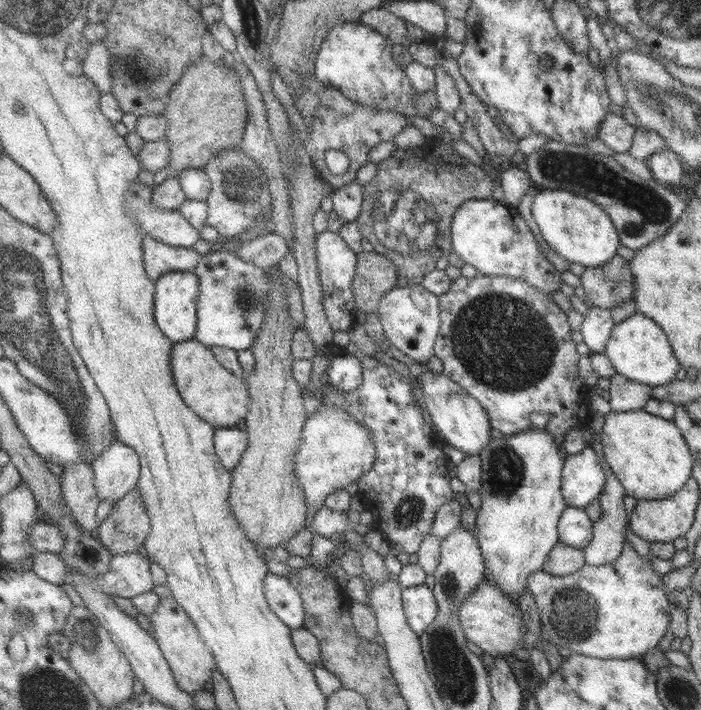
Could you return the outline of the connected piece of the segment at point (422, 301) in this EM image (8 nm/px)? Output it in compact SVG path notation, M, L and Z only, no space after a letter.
M407 284L395 287L382 299L378 315L383 323L389 341L400 351L407 354L415 362L423 365L433 359L435 346L442 327L441 297L427 290L422 284Z

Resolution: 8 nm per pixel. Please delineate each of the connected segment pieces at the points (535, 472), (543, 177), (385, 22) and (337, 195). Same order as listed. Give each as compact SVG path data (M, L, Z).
M527 430L518 435L491 438L478 453L481 464L481 480L478 489L481 506L476 513L475 534L485 562L485 575L507 597L520 606L519 594L527 590L527 576L542 571L543 564L558 541L557 521L566 508L560 492L560 480L564 457L559 454L558 444L544 431Z
M549 139L539 150L525 157L522 167L534 186L538 189L569 190L599 205L609 215L619 243L629 250L639 250L663 236L685 210L685 202L668 186L653 178L644 180L621 167L611 156L595 154L582 145Z
M380 7L365 12L359 22L371 26L393 43L405 43L405 37L407 37L406 22L386 8Z
M353 181L343 188L333 192L334 210L346 221L357 221L362 213L362 206L366 200L366 186Z

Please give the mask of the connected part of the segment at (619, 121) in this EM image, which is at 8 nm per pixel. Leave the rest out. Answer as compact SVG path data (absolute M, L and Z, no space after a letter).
M613 113L603 118L597 127L597 139L613 152L627 152L633 141L636 126L629 125L623 117Z

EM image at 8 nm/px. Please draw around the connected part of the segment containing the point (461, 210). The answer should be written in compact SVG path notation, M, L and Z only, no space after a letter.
M491 198L466 200L455 212L452 225L453 250L465 264L473 266L477 274L521 279L551 296L562 284L561 274L545 258L527 224L520 217L515 208L499 204Z

